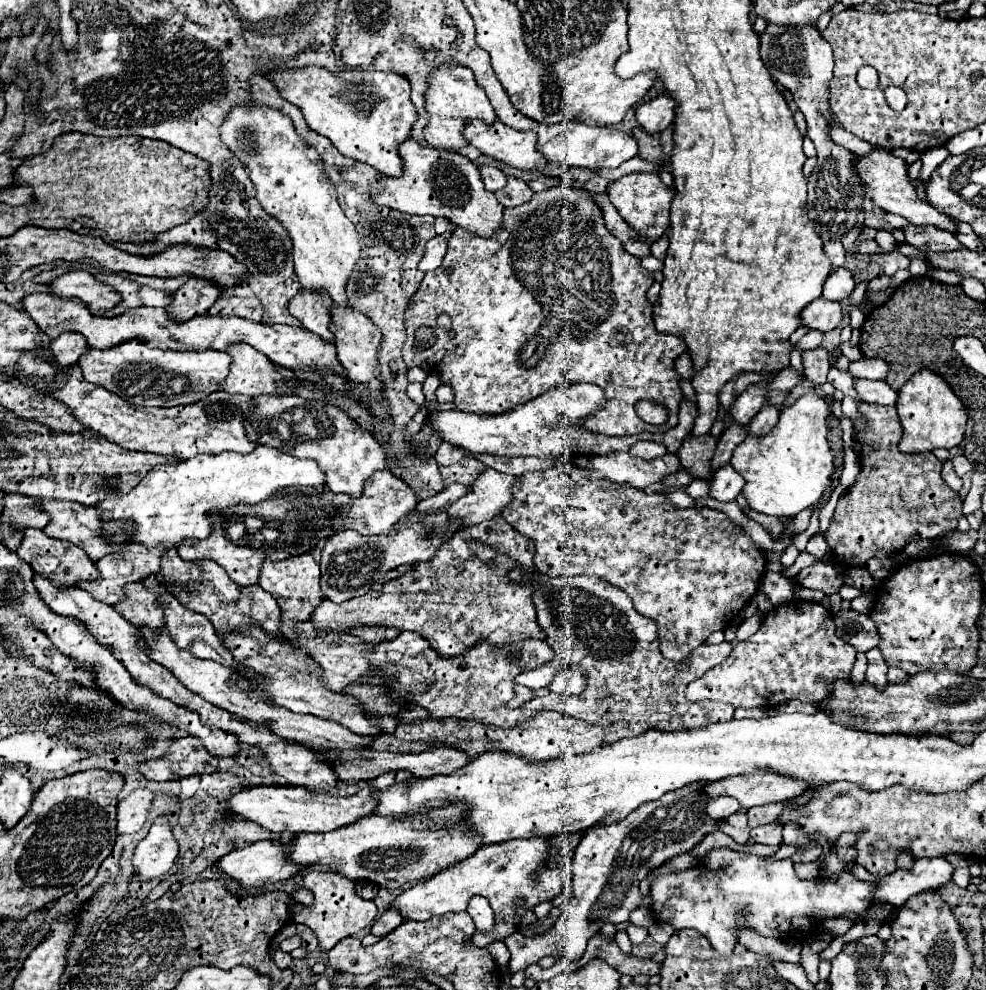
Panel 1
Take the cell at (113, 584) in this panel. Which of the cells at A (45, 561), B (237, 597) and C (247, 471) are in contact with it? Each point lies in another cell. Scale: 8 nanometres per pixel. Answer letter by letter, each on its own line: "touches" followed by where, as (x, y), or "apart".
A: touches (96, 579)
B: touches (161, 560)
C: touches (150, 545)

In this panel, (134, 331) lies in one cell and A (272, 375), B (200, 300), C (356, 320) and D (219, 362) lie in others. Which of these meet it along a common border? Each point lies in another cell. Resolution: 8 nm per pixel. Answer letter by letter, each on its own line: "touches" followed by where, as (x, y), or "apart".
A: touches (259, 351)
B: touches (183, 320)
C: touches (339, 362)
D: touches (158, 347)

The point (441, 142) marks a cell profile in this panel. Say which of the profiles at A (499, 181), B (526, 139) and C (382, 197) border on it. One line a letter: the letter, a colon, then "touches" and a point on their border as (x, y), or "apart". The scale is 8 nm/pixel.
A: apart
B: touches (472, 119)
C: touches (442, 149)

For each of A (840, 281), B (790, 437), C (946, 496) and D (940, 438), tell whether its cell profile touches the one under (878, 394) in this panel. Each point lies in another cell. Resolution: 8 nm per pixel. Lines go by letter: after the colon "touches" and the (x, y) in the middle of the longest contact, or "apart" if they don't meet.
A: apart
B: apart
C: touches (877, 404)
D: touches (897, 398)

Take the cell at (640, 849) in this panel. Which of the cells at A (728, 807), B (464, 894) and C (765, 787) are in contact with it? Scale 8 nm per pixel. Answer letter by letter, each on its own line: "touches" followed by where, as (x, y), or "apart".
A: touches (708, 814)
B: touches (511, 934)
C: touches (703, 793)

